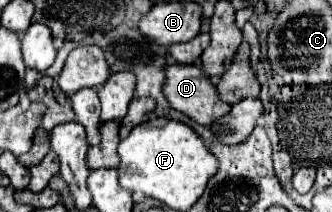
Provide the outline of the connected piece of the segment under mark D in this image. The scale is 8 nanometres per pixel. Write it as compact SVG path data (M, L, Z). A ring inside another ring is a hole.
M167 65L165 67L165 81L163 81L163 95L175 111L185 113L189 119L193 119L199 125L211 125L213 119L217 119L229 111L229 103L223 103L217 97L215 85L195 65Z

